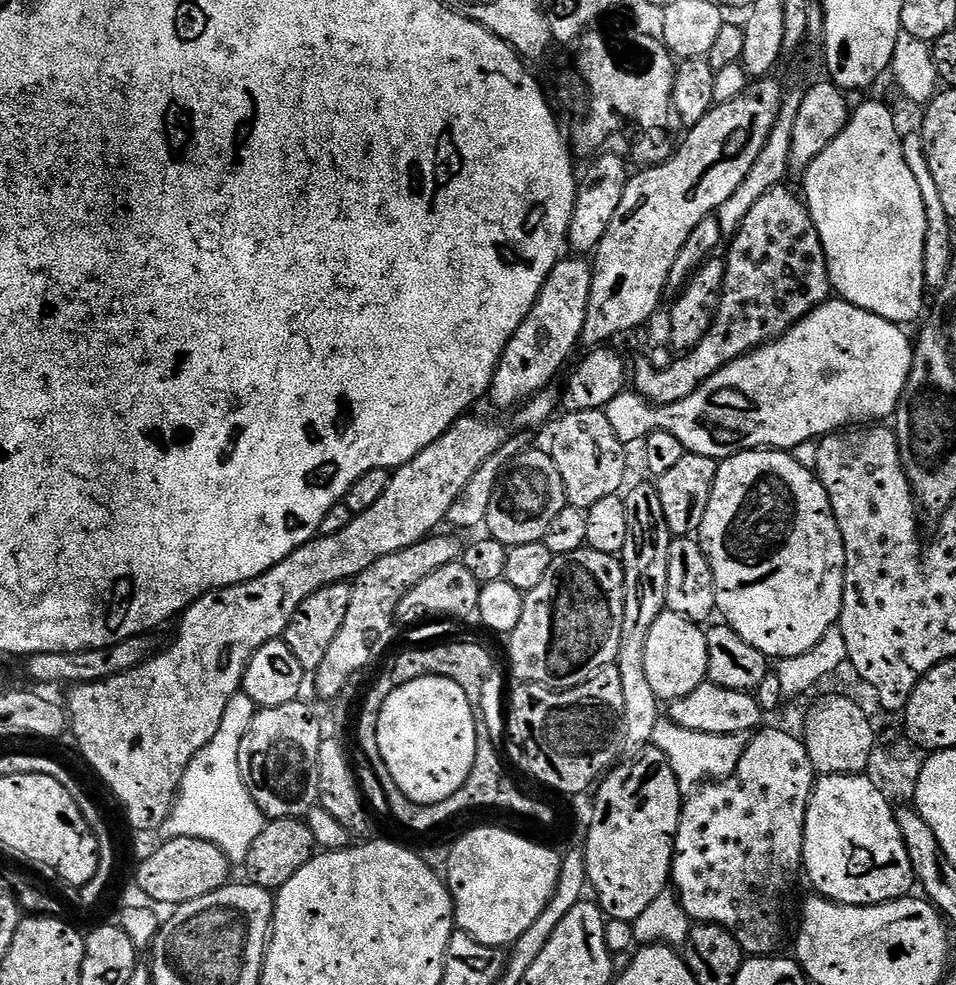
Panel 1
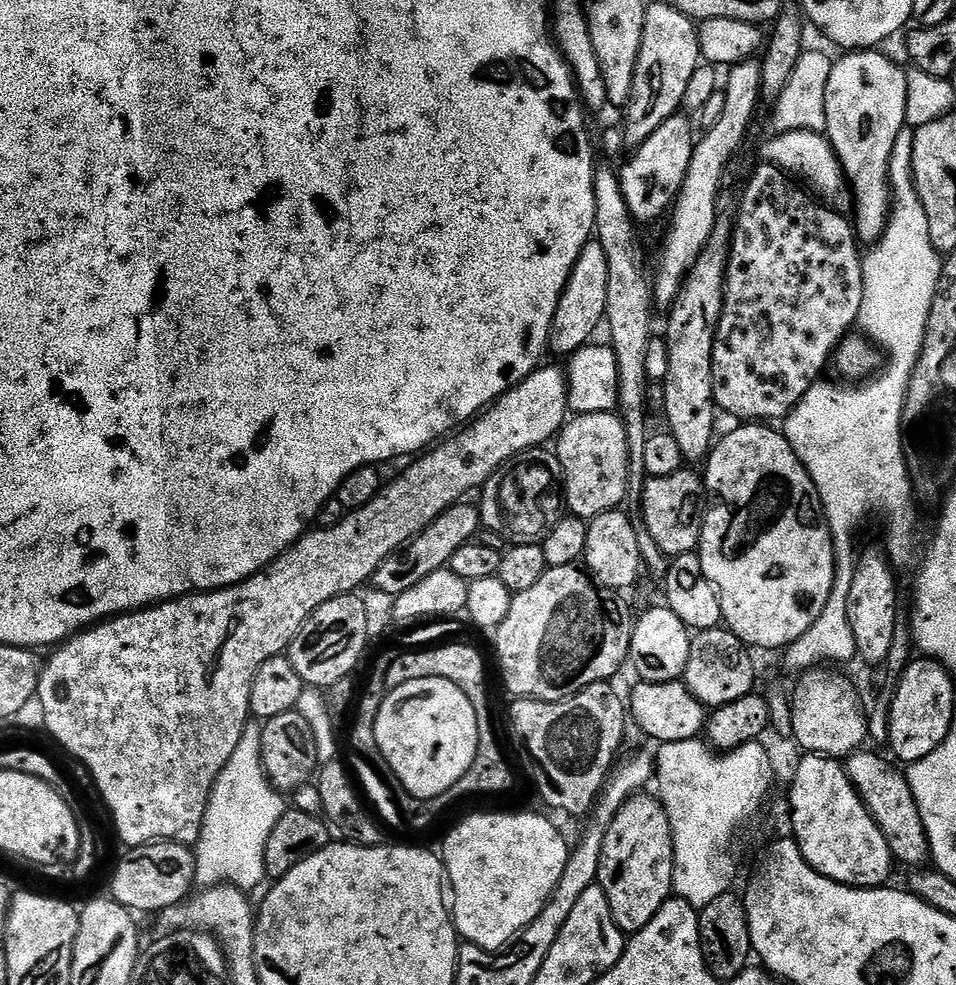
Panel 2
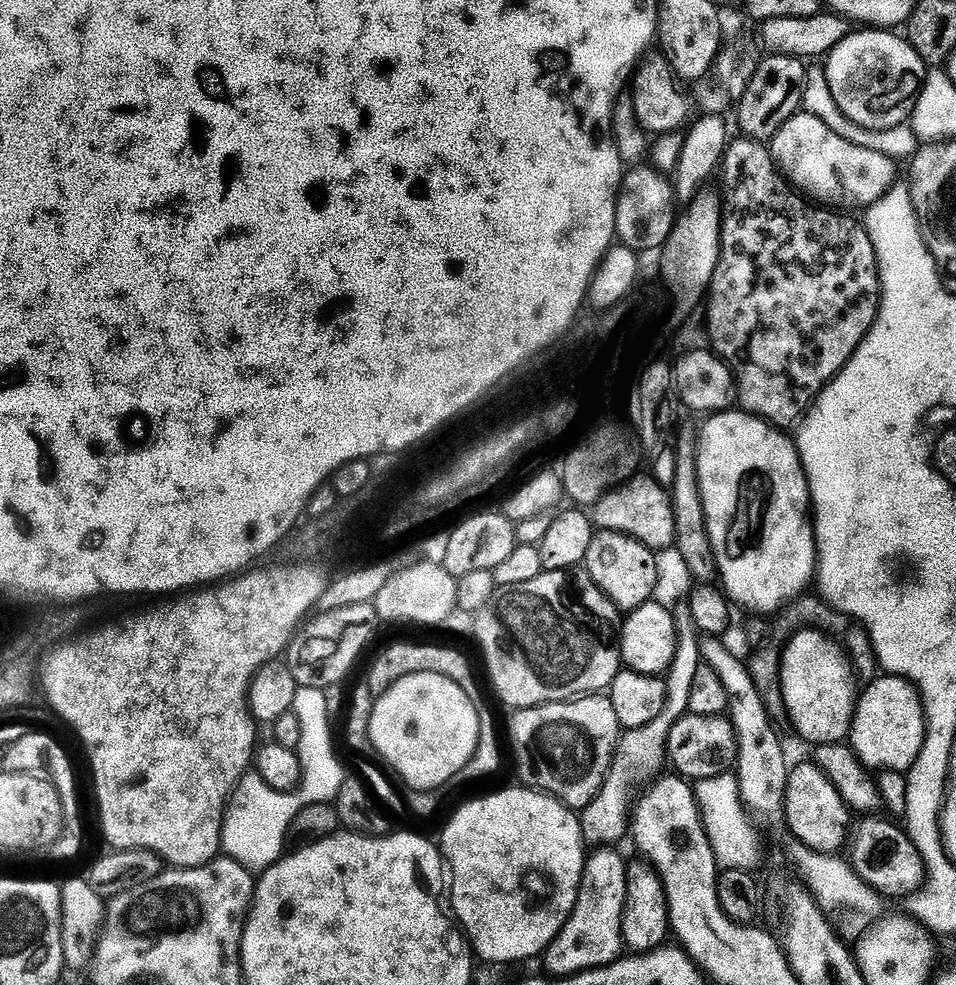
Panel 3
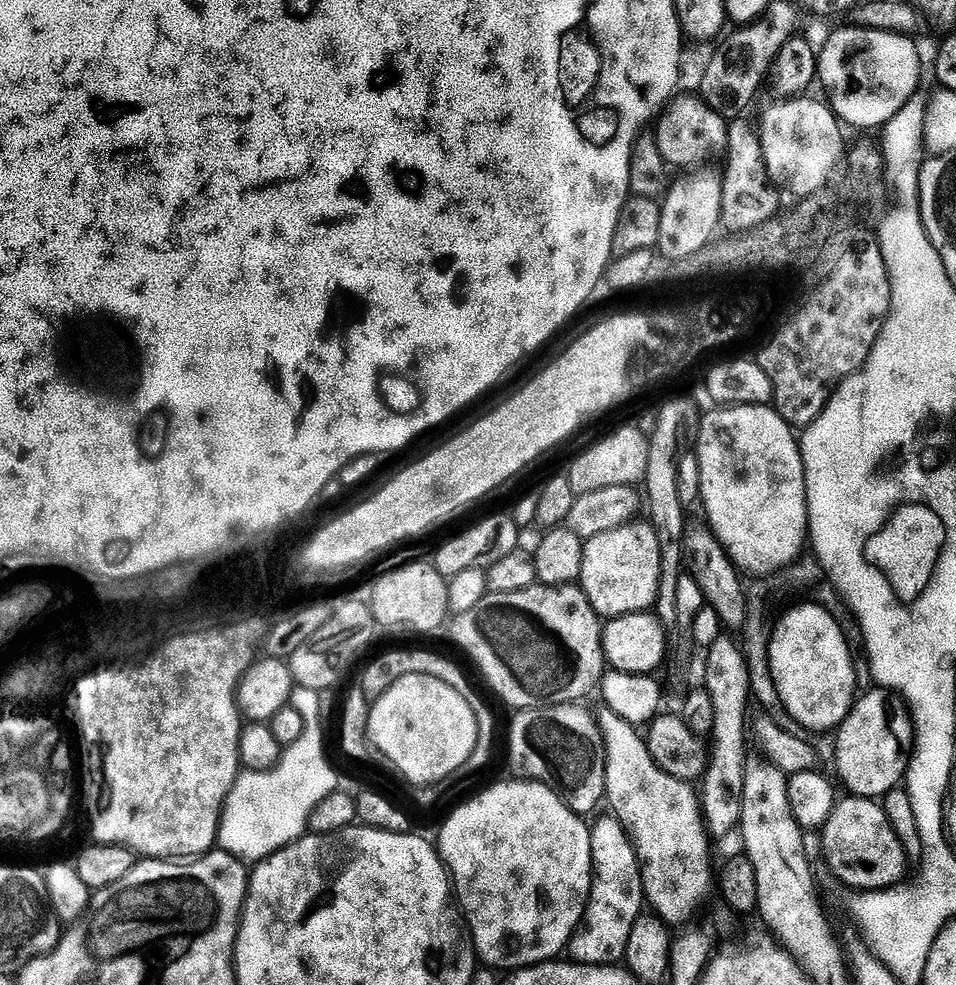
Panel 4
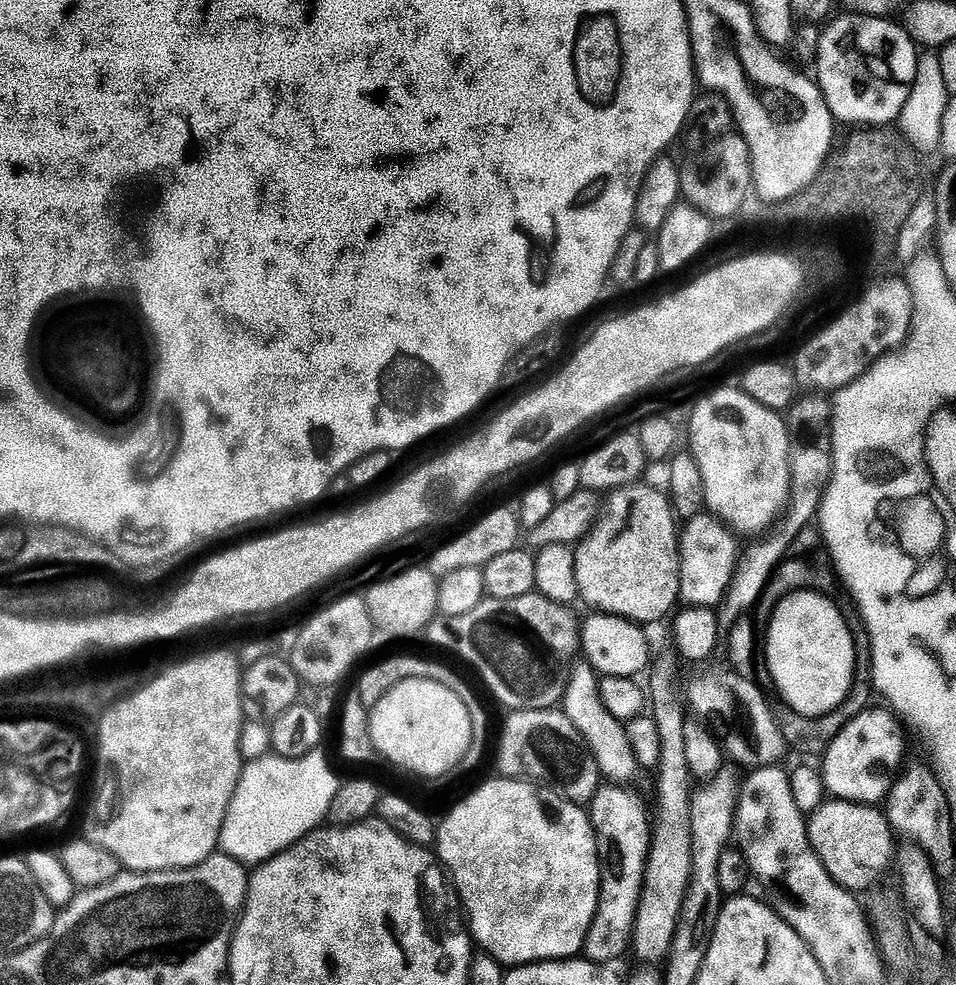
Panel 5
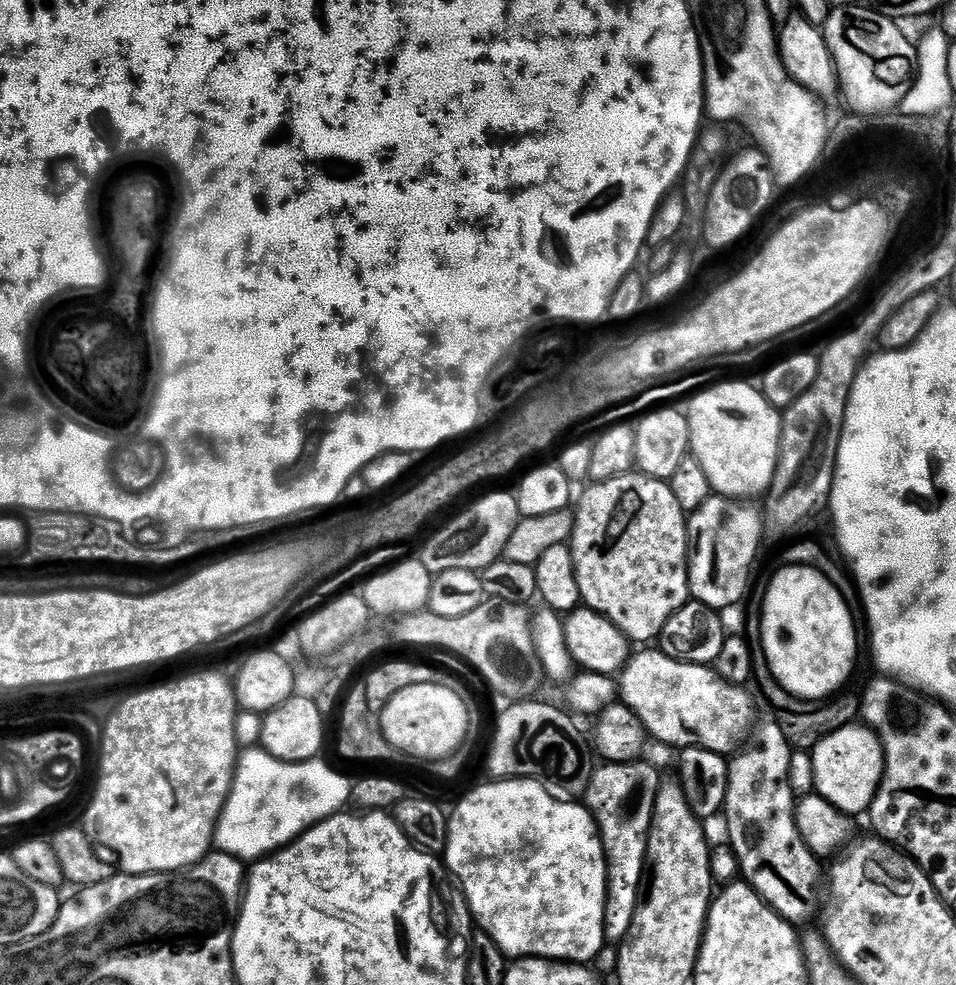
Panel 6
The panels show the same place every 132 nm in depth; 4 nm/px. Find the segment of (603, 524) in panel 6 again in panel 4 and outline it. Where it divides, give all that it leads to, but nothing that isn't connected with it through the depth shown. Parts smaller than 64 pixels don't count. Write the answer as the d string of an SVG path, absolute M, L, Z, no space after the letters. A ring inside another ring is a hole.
M640 523L623 524L618 530L603 532L584 541L584 557L578 584L584 589L594 610L602 618L628 616L631 612L646 612L656 603L660 580L659 538L651 523Z

